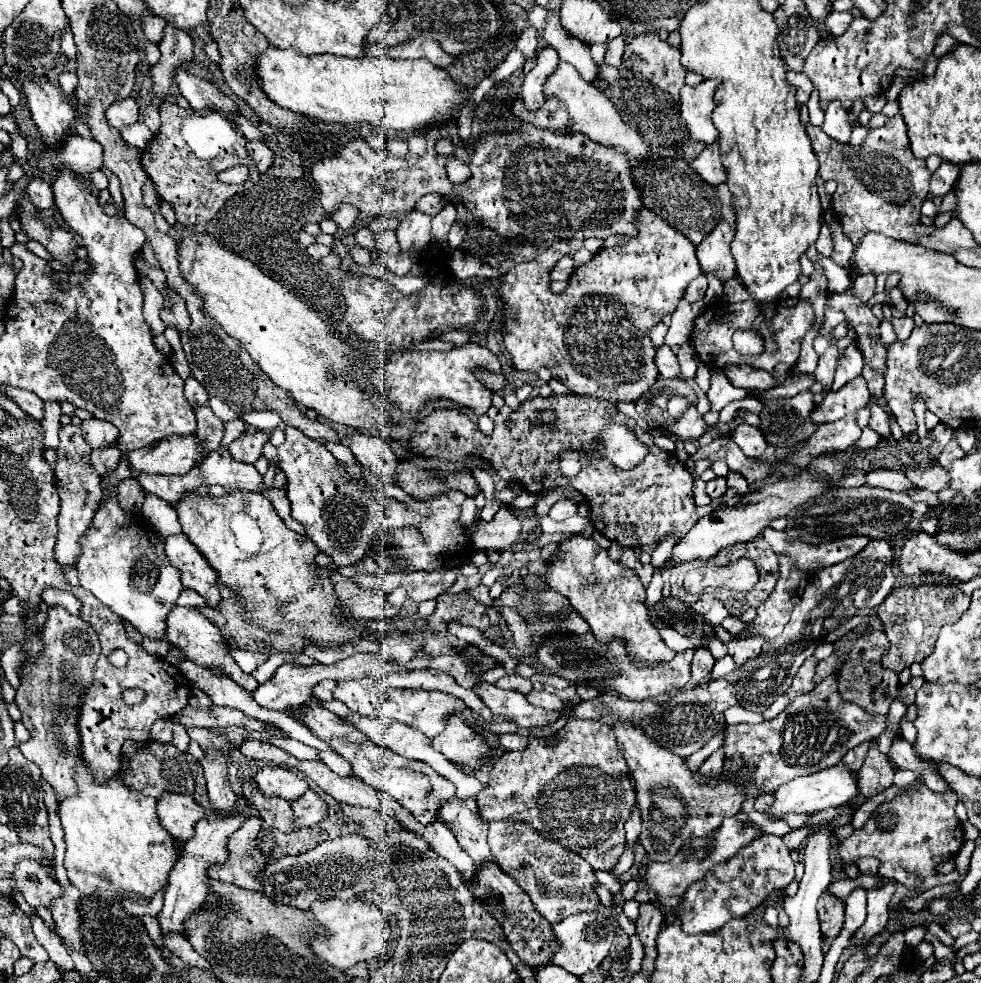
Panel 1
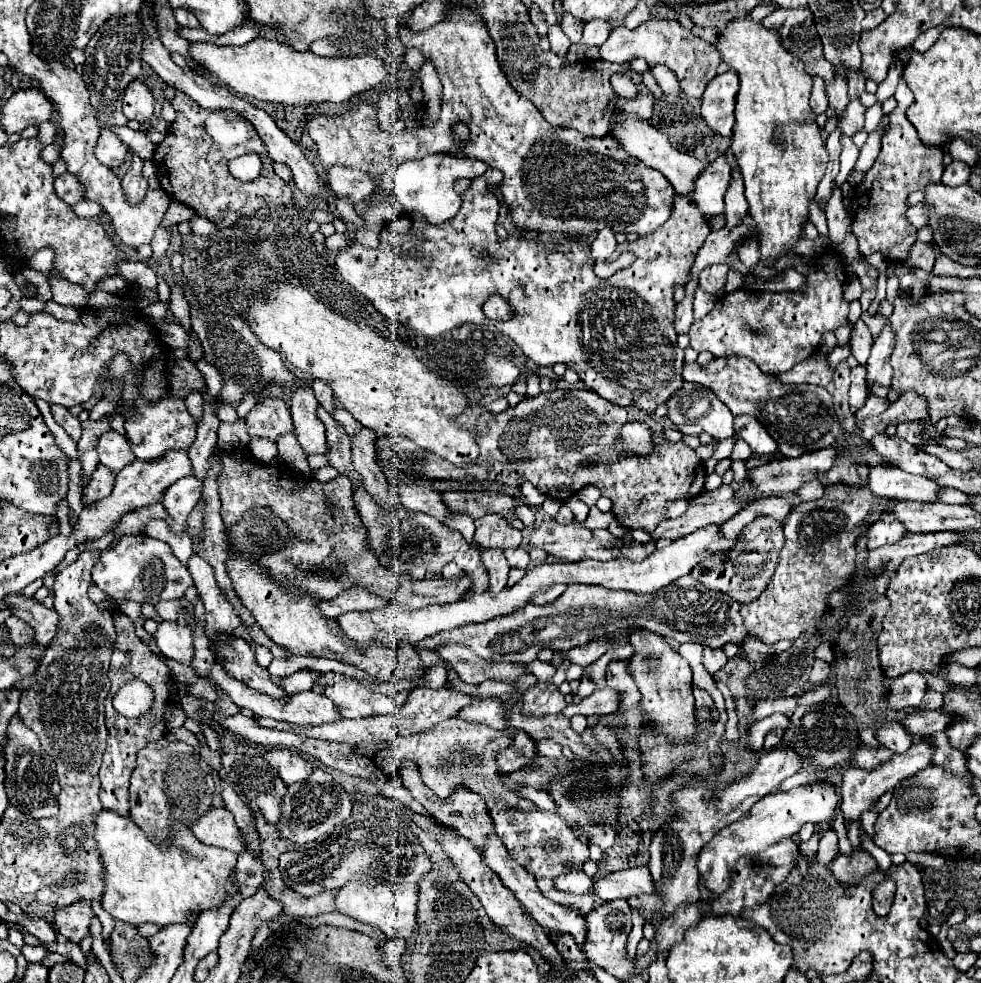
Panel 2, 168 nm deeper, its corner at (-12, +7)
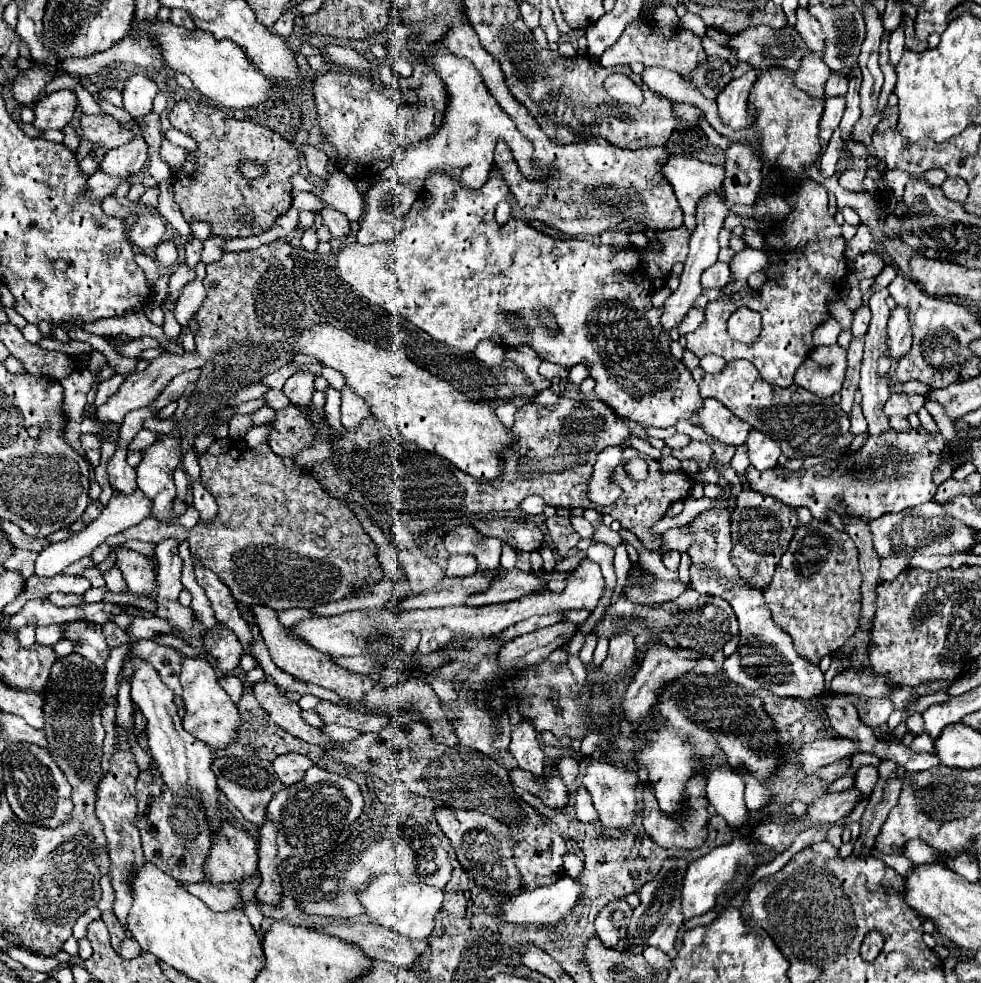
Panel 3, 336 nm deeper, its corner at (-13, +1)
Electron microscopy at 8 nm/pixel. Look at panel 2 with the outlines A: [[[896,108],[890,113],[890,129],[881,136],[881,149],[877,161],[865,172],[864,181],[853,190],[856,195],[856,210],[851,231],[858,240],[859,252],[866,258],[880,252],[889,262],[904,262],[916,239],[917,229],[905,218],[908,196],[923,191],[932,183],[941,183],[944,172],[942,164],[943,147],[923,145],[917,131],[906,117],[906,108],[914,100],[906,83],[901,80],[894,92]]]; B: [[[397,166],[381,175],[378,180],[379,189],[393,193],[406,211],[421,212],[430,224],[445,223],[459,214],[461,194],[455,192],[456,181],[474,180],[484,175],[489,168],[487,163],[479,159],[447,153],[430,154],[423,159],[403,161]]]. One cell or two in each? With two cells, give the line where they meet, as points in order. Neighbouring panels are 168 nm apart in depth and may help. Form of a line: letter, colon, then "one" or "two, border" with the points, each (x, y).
A: one
B: one

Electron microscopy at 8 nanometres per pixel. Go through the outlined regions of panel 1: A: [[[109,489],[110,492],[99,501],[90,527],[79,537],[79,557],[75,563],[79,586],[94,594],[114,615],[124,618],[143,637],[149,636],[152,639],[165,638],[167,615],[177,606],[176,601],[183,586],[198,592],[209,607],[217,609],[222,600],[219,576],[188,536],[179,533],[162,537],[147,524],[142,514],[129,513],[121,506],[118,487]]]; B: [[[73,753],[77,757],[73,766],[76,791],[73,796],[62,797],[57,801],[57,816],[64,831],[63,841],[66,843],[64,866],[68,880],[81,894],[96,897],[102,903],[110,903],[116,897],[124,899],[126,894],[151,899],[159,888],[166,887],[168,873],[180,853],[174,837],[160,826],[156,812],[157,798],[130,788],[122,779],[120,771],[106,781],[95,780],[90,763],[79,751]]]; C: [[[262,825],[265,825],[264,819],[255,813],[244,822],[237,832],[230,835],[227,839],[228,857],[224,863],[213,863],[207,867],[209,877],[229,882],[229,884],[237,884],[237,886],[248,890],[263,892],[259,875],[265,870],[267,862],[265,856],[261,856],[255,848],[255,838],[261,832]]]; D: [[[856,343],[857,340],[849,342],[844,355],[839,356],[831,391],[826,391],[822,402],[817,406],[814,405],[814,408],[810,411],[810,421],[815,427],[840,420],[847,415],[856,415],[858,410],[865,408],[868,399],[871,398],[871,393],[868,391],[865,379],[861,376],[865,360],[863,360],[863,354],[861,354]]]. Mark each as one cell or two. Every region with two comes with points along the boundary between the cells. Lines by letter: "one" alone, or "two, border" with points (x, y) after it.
A: two, border (164, 537), (165, 554), (180, 572), (180, 581), (183, 585)
B: one
C: one
D: two, border (860, 375), (853, 377), (837, 390), (831, 391)

